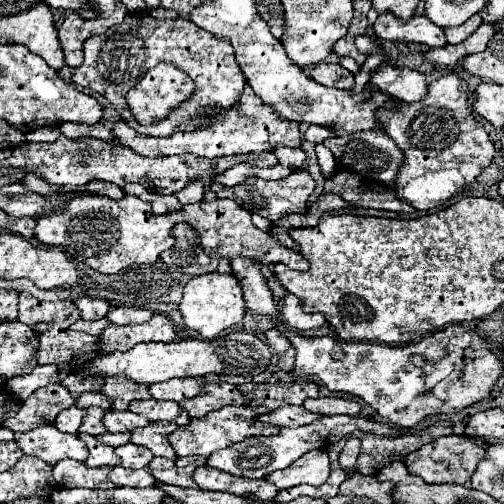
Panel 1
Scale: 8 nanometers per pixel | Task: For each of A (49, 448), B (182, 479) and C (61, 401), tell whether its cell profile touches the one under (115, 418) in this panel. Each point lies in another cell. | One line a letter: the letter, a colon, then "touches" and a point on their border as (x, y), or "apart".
A: apart
B: apart
C: apart

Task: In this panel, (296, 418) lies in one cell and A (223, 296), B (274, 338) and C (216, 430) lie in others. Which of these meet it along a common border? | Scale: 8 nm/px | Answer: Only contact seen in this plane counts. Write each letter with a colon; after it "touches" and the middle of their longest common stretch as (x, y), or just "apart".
A: apart
B: apart
C: touches (266, 421)

